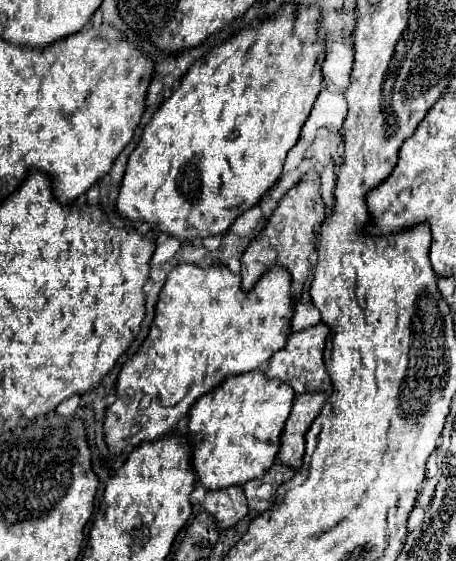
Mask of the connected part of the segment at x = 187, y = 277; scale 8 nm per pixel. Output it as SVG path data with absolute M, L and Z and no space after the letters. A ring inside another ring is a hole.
M178 264L170 274L160 292L156 304L156 318L152 322L150 334L142 348L124 364L118 374L116 402L108 408L104 418L104 440L112 456L128 454L138 442L148 438L162 438L172 432L176 422L188 414L190 406L204 394L218 388L230 374L246 374L262 368L274 352L284 348L290 334L292 310L292 290L290 274L282 268L272 268L264 278L258 280L252 292L242 292L240 276L234 276L228 268L200 268L196 264Z

